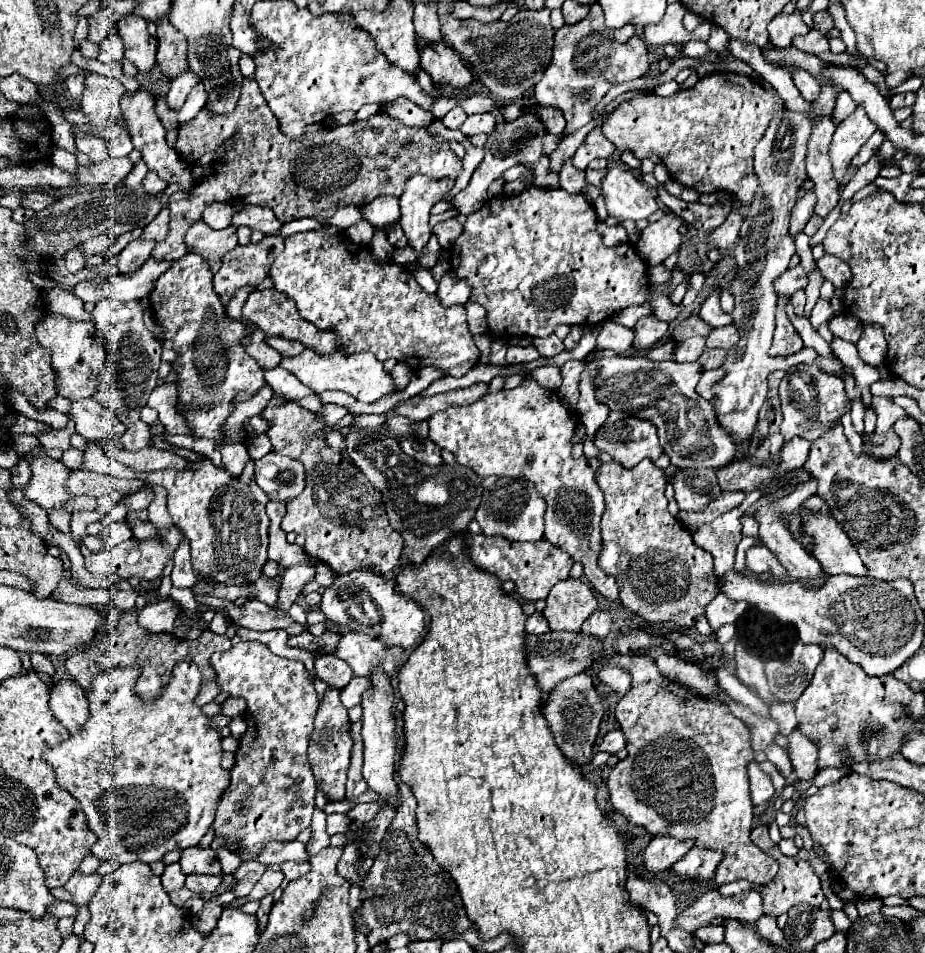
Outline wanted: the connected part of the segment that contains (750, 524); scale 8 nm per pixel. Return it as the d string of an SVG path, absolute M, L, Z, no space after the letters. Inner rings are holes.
M744 515L741 518L741 523L743 536L752 536L756 538L755 545L762 545L762 542L760 542L760 538L758 538L758 524L756 524L756 520L754 520L754 517Z

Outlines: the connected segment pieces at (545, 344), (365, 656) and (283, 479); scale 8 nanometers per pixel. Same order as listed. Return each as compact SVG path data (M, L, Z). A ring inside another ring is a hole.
M552 334L552 336L548 336L548 338L544 338L544 340L536 340L534 338L534 348L542 354L542 356L556 356L556 354L560 354L560 352L564 352L564 342L556 336L556 334Z
M326 620L326 630L340 634L338 648L334 652L316 650L316 652L312 652L312 656L316 658L322 654L334 654L354 670L354 676L370 678L372 666L382 666L384 672L388 676L392 676L402 660L404 650L398 646L386 646L378 636L352 632L332 620Z
M270 452L256 460L256 484L270 500L288 502L304 490L304 466L298 460Z

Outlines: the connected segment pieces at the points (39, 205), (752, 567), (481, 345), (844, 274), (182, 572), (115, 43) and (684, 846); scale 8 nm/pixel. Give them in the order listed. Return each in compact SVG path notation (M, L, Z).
M26 192L26 194L22 196L22 208L30 208L30 210L38 212L38 210L46 208L48 204L52 204L54 200L56 200L56 198L48 196L48 194L42 194L42 192Z
M754 546L748 550L748 570L754 574L770 572L774 580L786 580L786 570L766 546Z
M474 335L473 336L476 346L481 352L481 357L479 359L479 363L481 364L491 364L489 361L489 355L490 355L490 346L491 341L488 339L488 337L484 335Z
M824 254L824 256L818 260L818 268L820 268L820 272L824 274L824 278L830 280L836 288L844 288L844 286L852 280L850 266L844 264L842 260L838 260L838 258L832 256L832 254Z
M184 540L174 556L174 570L172 570L172 584L174 588L192 588L198 582L198 576L190 564L190 544Z
M110 34L102 44L100 44L100 62L110 64L110 62L122 62L124 60L124 48L122 48L122 40L114 34Z
M656 836L648 844L648 848L644 850L644 864L654 874L668 870L692 846L694 846L692 840L678 840L678 838L672 838L672 836Z

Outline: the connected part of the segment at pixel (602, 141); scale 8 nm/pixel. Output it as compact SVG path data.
M604 120L596 128L592 128L592 132L586 136L584 144L576 150L572 160L578 170L586 170L586 166L594 158L610 158L616 152L616 146L610 144L606 136L602 136L602 124L604 124Z

